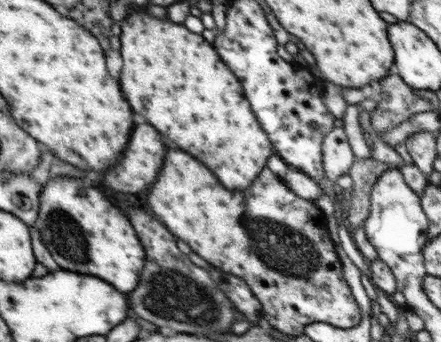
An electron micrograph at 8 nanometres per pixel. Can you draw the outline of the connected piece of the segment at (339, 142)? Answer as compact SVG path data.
M345 128L331 129L322 141L322 163L325 175L336 183L339 177L350 173L356 161Z

